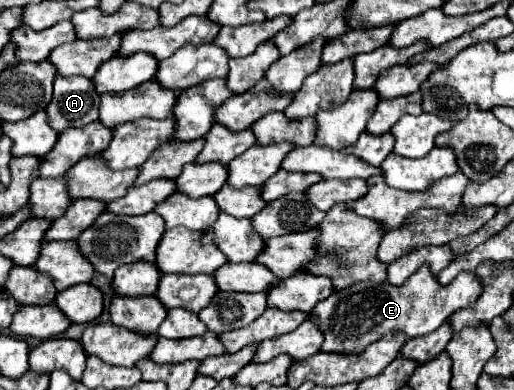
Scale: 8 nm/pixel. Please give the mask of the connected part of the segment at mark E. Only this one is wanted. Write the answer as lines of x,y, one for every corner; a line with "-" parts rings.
419,267
405,285
395,287
387,281
379,283
357,283
343,291
333,293
331,297
319,301
315,309
309,313
317,327
325,335
321,351
325,353
343,353
343,355
357,355
373,341
379,341
385,333
401,331
409,339
427,335
441,327
449,315
459,309
471,307
477,297
481,295
481,285
473,273
461,273
449,285
439,285
437,279
431,275
429,267

